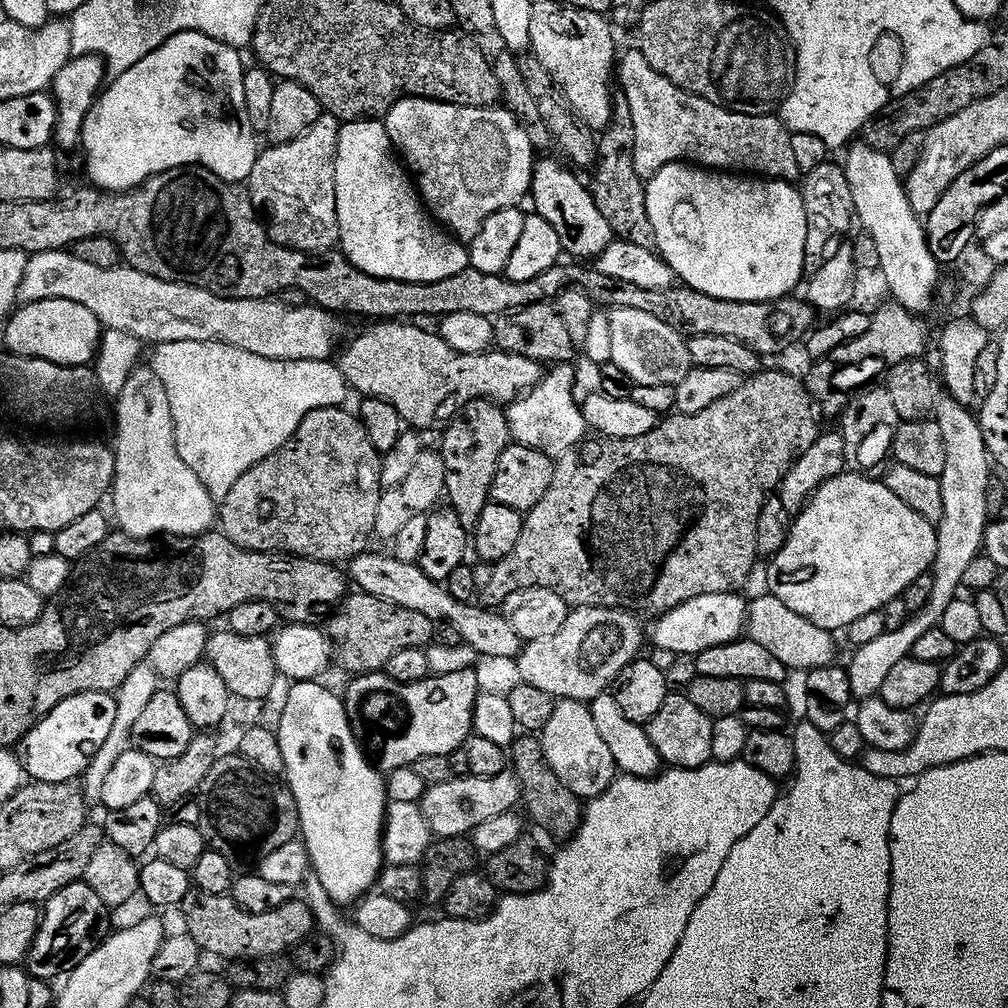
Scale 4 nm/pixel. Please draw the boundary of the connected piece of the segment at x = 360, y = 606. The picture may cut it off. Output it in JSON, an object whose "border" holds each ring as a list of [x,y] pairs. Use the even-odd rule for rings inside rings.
{"border":[[[349,595],[340,607],[331,613],[327,621],[329,624],[326,625],[326,633],[332,642],[335,659],[340,659],[341,666],[352,672],[348,674],[381,671],[386,662],[394,658],[394,654],[415,648],[427,649],[433,643],[434,622],[426,618],[426,614],[394,606],[390,602],[382,602],[382,598],[355,595]]]}

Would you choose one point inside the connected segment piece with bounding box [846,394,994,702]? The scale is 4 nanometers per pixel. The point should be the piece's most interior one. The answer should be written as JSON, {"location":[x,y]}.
{"location":[965,483]}

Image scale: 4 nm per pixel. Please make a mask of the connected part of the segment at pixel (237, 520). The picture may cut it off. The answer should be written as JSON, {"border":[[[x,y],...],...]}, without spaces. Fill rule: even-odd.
{"border":[[[343,406],[323,408],[306,414],[302,426],[298,426],[298,430],[281,448],[274,454],[270,454],[270,458],[258,462],[258,466],[246,470],[246,474],[242,474],[242,478],[238,478],[238,482],[234,482],[234,490],[230,490],[230,494],[226,494],[226,498],[218,508],[219,531],[223,532],[226,538],[230,538],[230,542],[234,542],[248,552],[279,552],[289,556],[304,556],[307,560],[320,560],[324,564],[333,566],[343,565],[345,562],[354,559],[355,556],[360,556],[362,553],[369,551],[371,544],[368,543],[374,540],[378,502],[382,495],[380,487],[382,456],[381,453],[374,450],[374,442],[370,442],[359,415],[352,413],[351,416],[347,410],[348,408]]]}

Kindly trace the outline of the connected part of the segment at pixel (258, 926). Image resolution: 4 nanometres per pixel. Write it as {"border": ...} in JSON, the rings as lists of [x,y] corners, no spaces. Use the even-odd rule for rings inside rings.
{"border":[[[193,890],[186,894],[183,912],[183,927],[201,953],[221,956],[224,962],[251,962],[265,960],[267,956],[282,956],[292,950],[288,948],[303,945],[312,928],[314,932],[312,909],[304,902],[287,904],[278,910],[270,910],[270,914],[250,914],[243,912],[232,901],[231,895],[215,896]]]}

